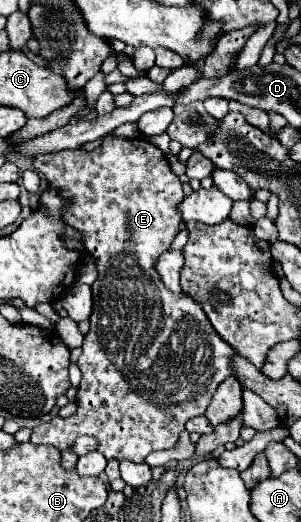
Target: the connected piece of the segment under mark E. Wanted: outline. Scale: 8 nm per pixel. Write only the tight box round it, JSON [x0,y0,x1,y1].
[30,135,234,463]

